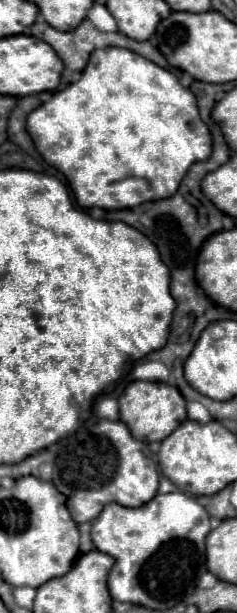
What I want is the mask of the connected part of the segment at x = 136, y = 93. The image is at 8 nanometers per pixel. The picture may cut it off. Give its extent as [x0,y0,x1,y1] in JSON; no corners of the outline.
[27,48,213,210]

